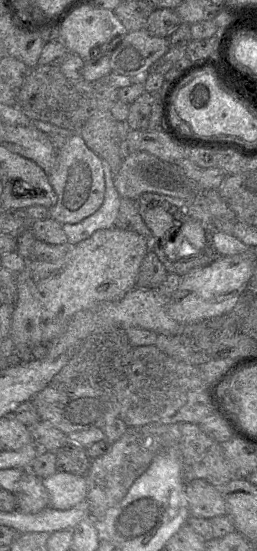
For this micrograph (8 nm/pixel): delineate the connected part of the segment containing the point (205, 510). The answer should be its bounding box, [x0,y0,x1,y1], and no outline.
[185,479,226,519]

